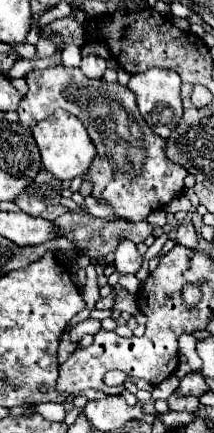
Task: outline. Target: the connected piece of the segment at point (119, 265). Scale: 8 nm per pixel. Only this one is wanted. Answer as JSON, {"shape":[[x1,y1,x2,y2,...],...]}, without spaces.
{"shape":[[123,239,115,249,115,269,121,275,137,273,141,267,141,261,143,261,143,255,137,251,137,245,129,239]]}

